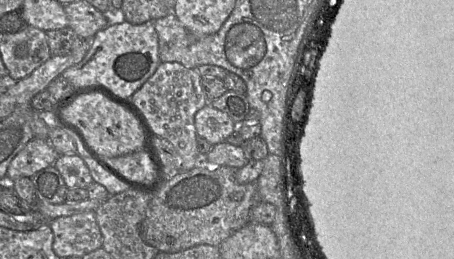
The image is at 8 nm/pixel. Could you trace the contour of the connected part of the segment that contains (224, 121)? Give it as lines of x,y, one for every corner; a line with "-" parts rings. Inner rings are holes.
207,103
195,114
197,135
212,146
225,142
235,129
235,122
226,114

